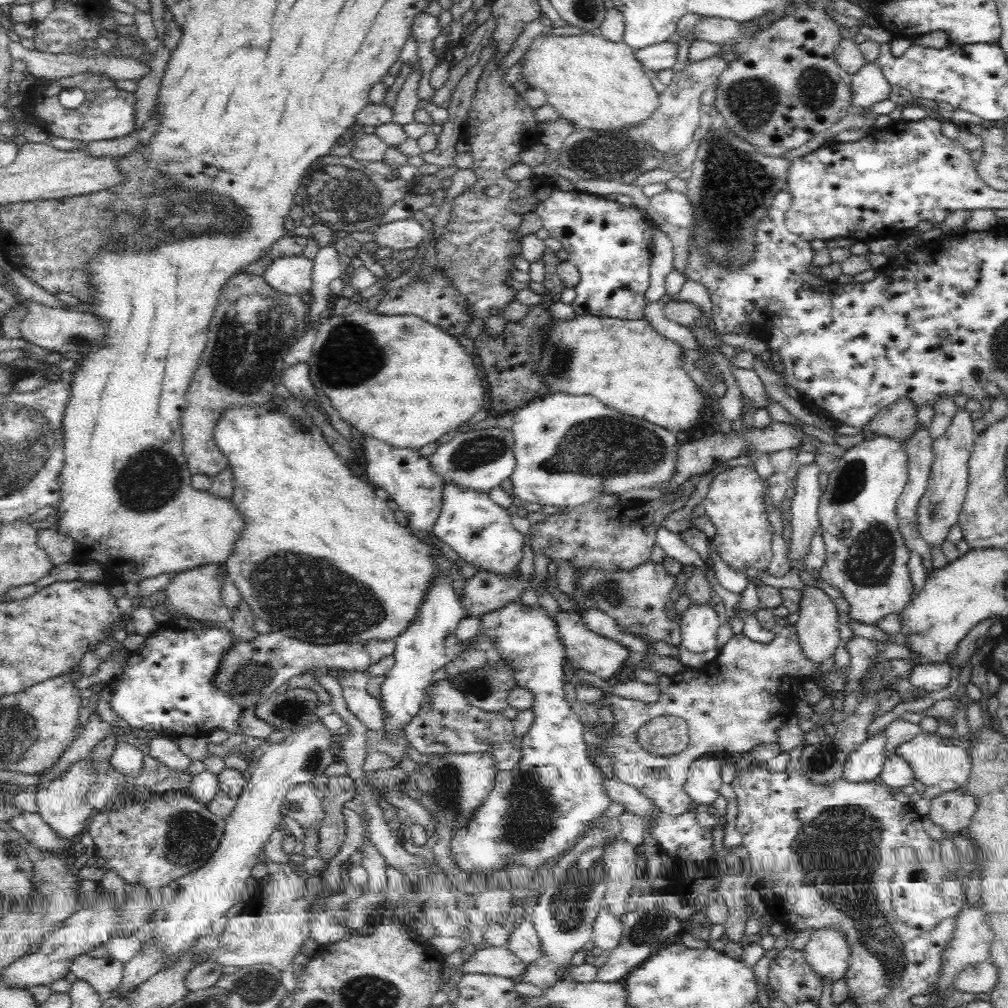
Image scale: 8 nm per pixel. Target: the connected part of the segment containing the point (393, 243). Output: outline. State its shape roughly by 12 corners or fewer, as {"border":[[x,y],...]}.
{"border":[[413,216],[384,224],[376,244],[390,251],[418,247],[423,227]]}

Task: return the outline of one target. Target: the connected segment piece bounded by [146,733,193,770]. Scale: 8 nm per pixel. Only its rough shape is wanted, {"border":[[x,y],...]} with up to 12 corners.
{"border":[[163,733],[148,737],[149,755],[170,770],[190,768],[193,760]]}

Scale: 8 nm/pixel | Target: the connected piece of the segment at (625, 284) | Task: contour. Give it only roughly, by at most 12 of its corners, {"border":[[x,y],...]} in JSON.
{"border":[[554,190],[533,210],[578,268],[577,315],[641,319],[652,220]]}

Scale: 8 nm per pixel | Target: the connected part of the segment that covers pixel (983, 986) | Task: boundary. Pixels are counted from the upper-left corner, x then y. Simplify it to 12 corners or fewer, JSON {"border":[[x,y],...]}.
{"border":[[990,960],[966,967],[956,978],[960,992],[990,992],[998,971]]}

